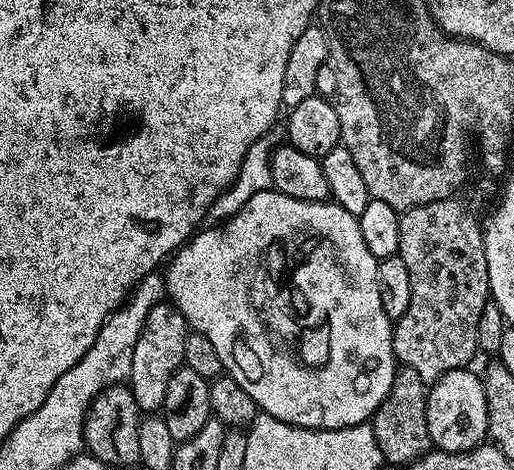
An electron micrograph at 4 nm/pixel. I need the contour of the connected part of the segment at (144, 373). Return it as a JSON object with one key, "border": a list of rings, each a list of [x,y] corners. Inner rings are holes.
{"border":[[[170,302],[155,304],[142,326],[142,334],[138,334],[138,342],[134,346],[134,362],[130,362],[130,374],[126,381],[132,389],[141,413],[156,414],[164,407],[166,386],[170,386],[170,378],[181,368],[184,362],[184,343],[190,329],[186,318]]]}

